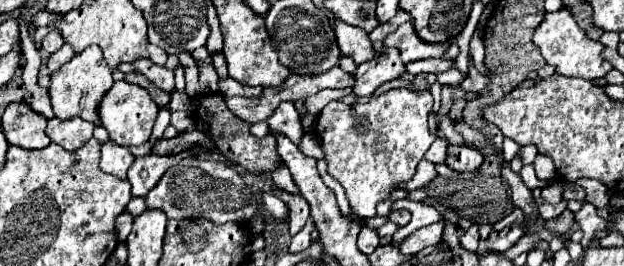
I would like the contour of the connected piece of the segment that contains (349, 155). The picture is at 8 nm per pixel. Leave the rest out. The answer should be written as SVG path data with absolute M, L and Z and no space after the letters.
M418 75L412 81L412 85L424 89L422 93L400 87L372 97L368 103L344 105L332 101L318 115L316 135L326 155L328 173L342 183L354 213L360 217L376 217L378 201L386 199L396 183L412 179L416 165L436 139L428 129L432 95L424 77Z

